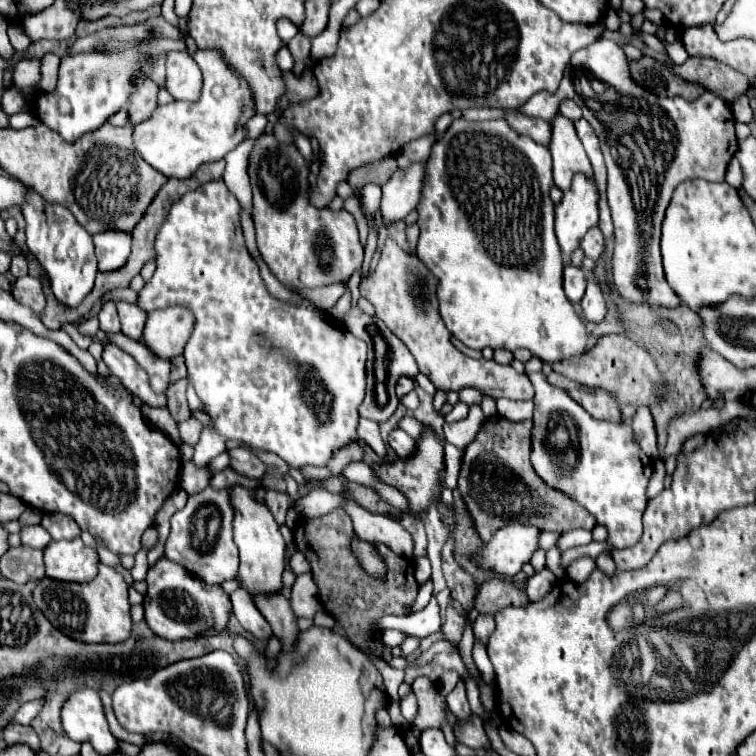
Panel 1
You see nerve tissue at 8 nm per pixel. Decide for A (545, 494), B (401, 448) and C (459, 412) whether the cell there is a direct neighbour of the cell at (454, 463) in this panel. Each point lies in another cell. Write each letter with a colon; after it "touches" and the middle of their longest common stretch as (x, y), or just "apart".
A: touches (460, 471)
B: apart
C: apart

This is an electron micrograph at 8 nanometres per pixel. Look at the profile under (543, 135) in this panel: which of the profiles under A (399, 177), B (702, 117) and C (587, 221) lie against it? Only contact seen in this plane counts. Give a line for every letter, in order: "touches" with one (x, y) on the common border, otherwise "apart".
A: apart
B: touches (532, 116)
C: apart

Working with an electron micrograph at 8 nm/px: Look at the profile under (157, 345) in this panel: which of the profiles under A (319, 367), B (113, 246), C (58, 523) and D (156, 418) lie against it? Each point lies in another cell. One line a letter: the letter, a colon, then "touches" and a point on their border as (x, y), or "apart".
A: touches (191, 316)
B: apart
C: apart
D: apart

